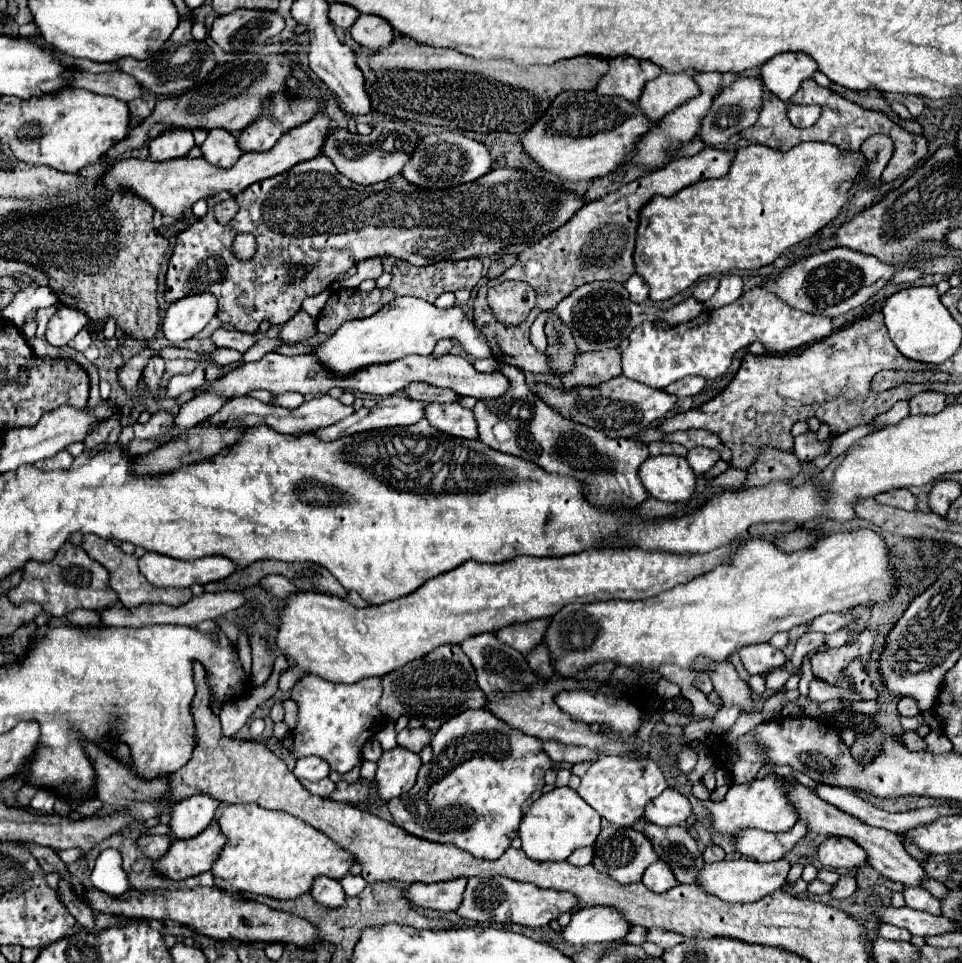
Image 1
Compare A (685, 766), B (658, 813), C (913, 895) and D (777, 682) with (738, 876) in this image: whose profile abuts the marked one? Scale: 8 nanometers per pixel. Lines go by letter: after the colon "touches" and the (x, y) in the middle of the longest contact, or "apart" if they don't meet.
A: apart
B: apart
C: apart
D: apart

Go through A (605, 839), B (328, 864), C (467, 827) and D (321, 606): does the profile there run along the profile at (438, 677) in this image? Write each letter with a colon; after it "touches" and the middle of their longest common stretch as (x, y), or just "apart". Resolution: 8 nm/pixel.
A: apart
B: apart
C: touches (456, 715)
D: touches (420, 657)

